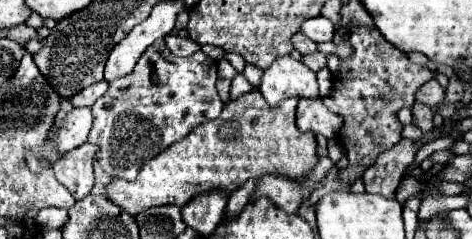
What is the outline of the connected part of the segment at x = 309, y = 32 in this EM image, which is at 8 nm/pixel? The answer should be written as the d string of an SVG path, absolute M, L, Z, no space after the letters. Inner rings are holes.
M313 17L307 19L307 23L301 25L301 31L315 43L323 43L323 41L333 41L335 35L335 27L331 25L329 19L325 17Z

